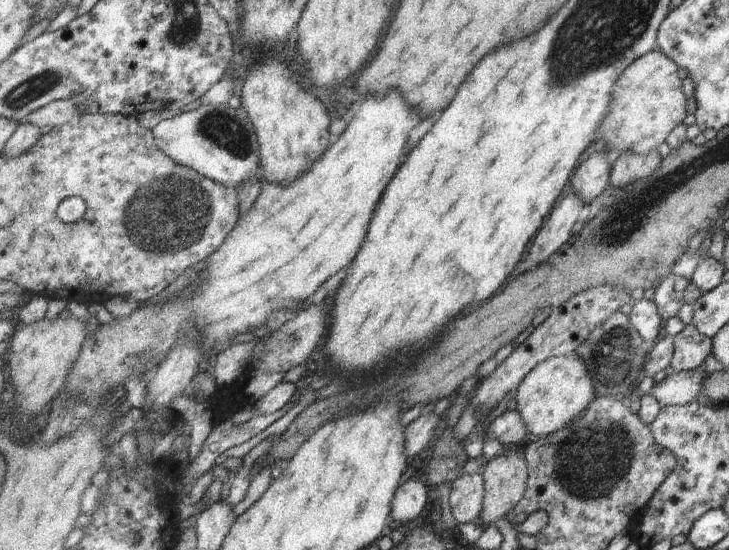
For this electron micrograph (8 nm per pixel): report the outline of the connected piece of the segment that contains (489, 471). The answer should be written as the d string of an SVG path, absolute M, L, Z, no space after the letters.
M506 448L496 459L491 459L485 468L486 494L481 519L489 525L511 514L511 510L523 500L530 469L524 455L513 448Z

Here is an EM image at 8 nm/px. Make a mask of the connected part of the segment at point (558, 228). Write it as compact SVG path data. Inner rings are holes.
M569 192L551 211L549 219L542 229L539 229L523 262L519 262L515 272L523 274L549 262L559 252L559 248L571 240L571 230L577 224L583 208L587 208L583 198L575 192Z

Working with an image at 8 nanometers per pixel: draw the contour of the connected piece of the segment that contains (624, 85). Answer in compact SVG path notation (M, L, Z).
M657 48L655 51L648 52L638 58L619 78L609 112L603 118L602 125L599 126L598 139L596 140L598 148L601 147L607 152L615 151L612 159L620 153L647 156L650 152L654 152L660 144L666 142L671 131L675 130L675 126L683 122L683 118L685 118L685 94L681 90L681 80L677 76L675 63L672 58Z

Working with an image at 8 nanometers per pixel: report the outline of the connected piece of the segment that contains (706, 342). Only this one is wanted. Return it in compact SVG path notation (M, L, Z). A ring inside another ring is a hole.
M691 324L684 325L674 338L675 354L672 358L672 368L675 373L697 368L711 352L711 339Z

